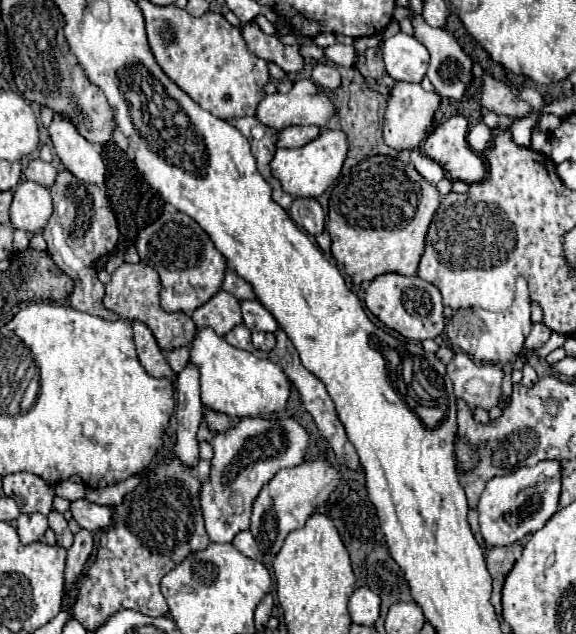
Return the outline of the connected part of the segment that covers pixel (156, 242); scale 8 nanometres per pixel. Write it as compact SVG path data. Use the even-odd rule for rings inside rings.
M162 213L152 225L144 227L138 233L138 255L144 263L158 271L162 279L162 301L164 311L182 311L192 315L194 309L204 305L210 297L214 297L224 281L226 259L214 247L208 233L186 213Z

